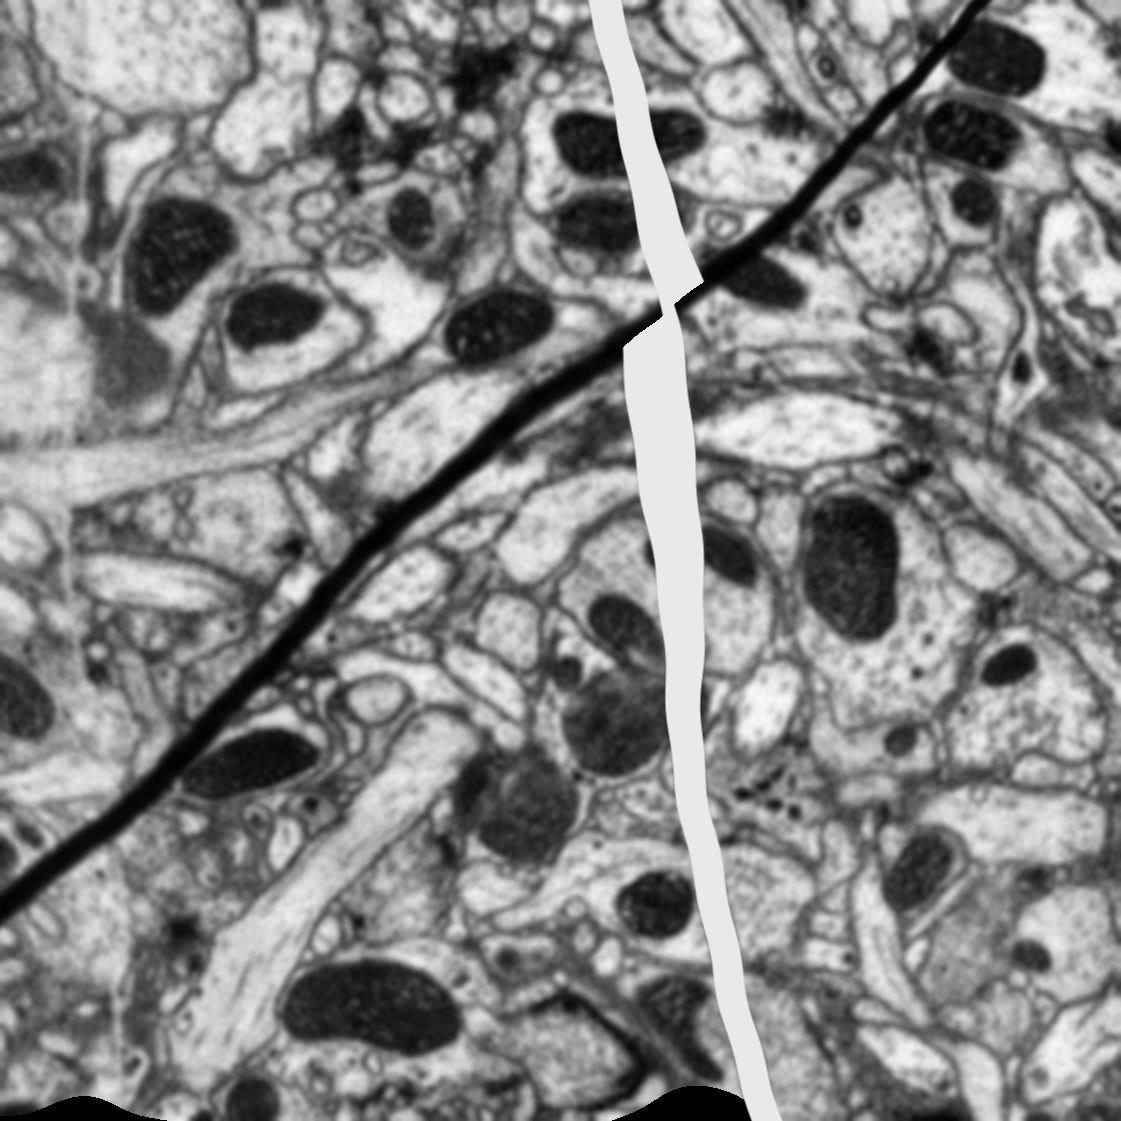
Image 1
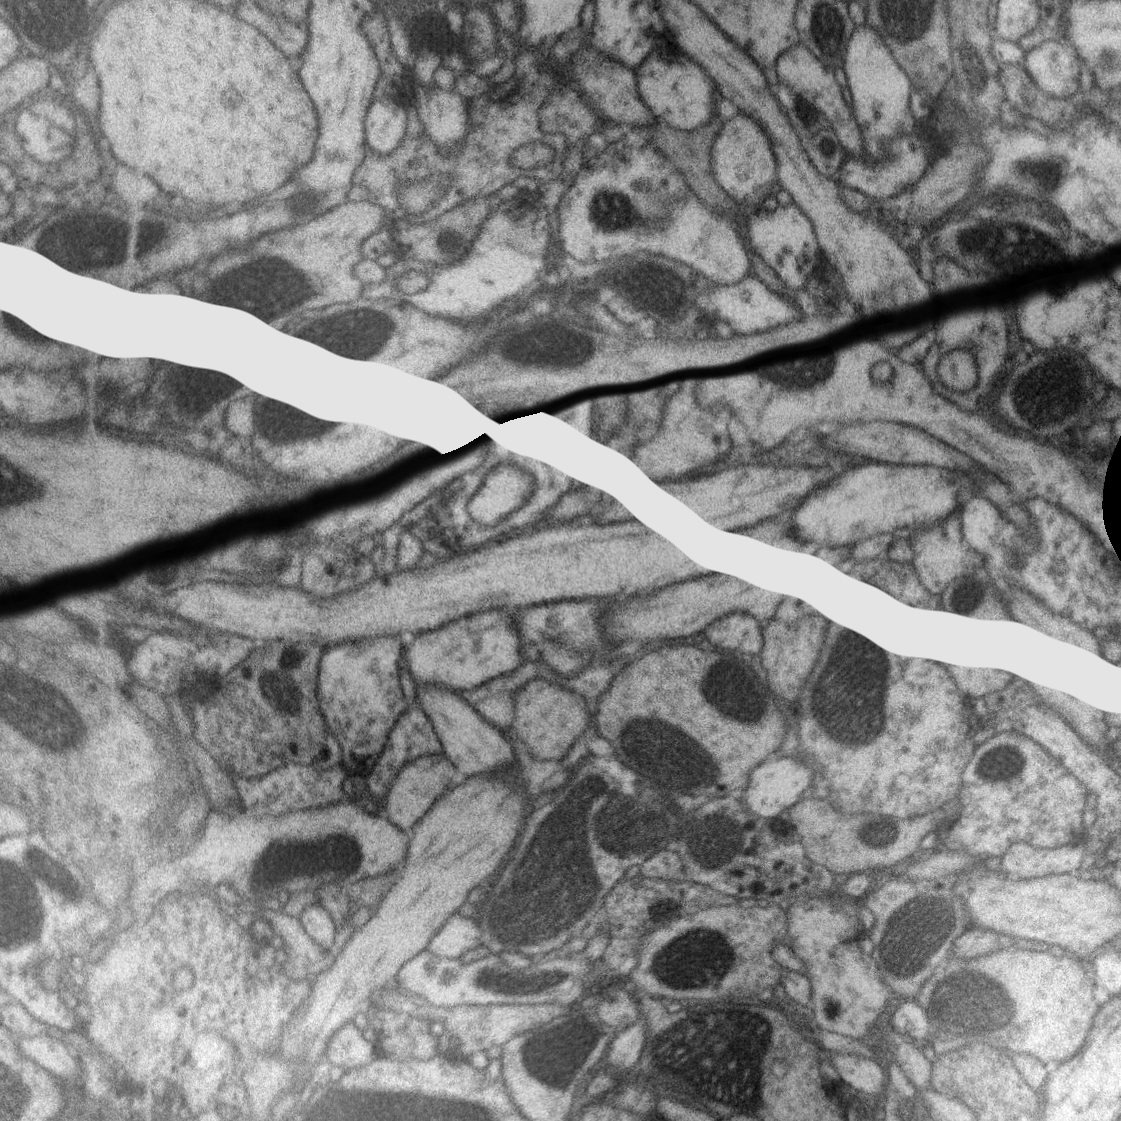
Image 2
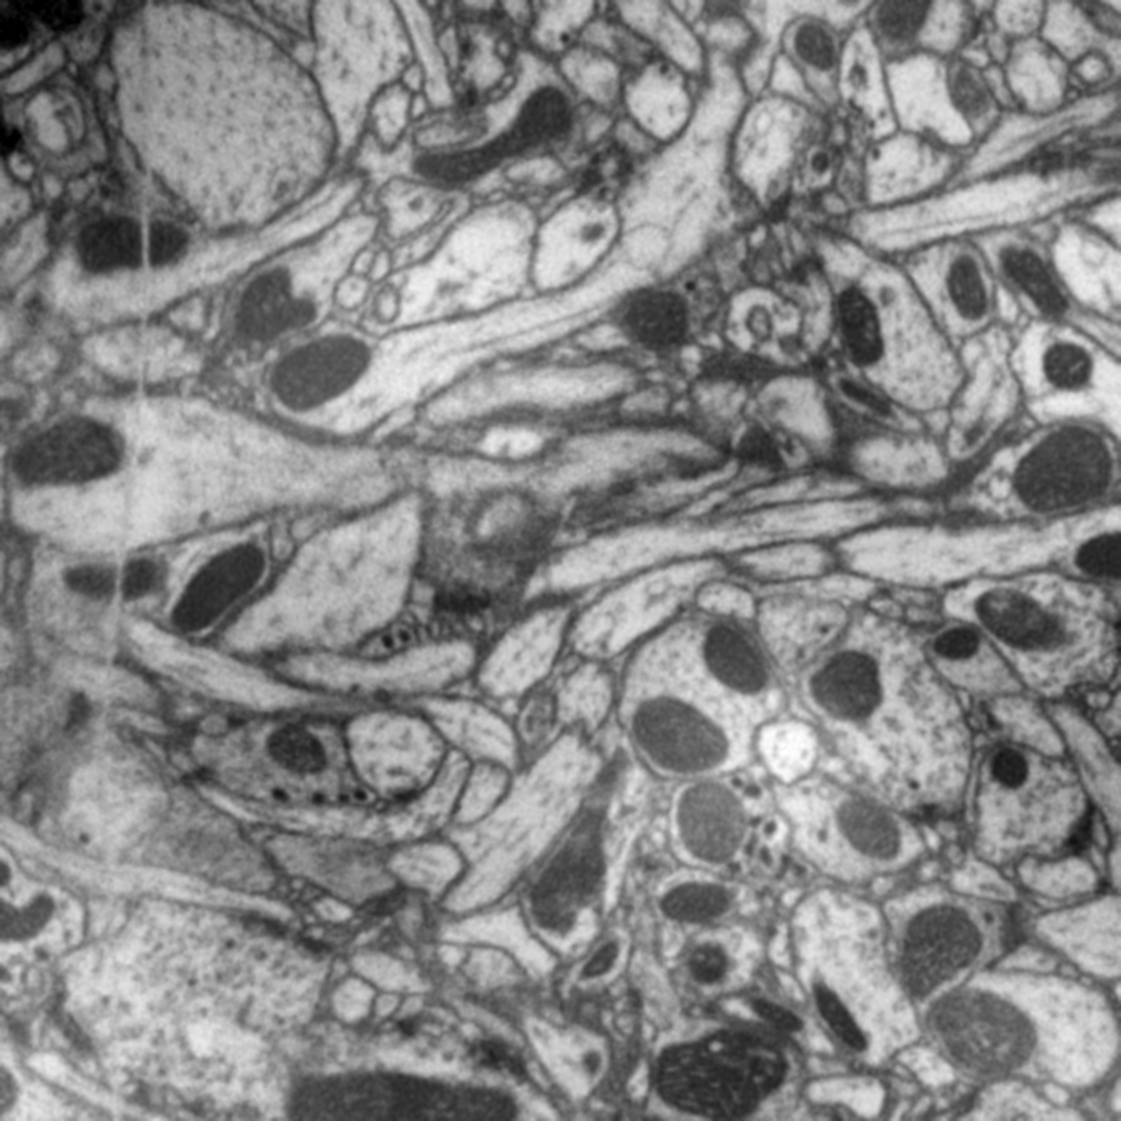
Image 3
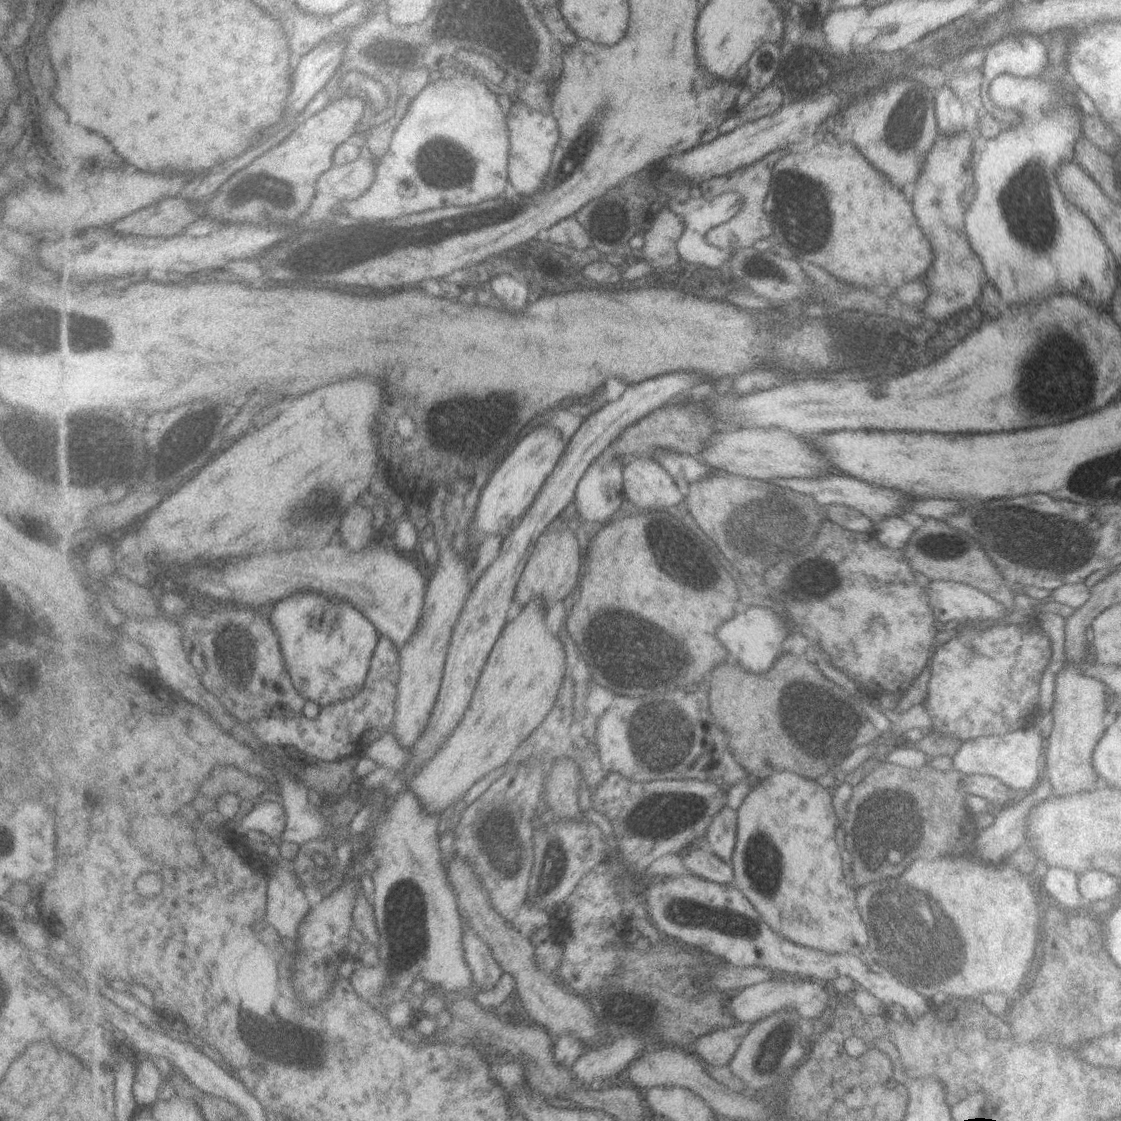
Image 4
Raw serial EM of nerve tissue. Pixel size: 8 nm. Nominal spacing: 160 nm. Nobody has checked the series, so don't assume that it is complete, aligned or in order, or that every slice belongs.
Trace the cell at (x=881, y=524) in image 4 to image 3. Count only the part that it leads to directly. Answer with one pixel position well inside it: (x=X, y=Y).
(x=1057, y=632)

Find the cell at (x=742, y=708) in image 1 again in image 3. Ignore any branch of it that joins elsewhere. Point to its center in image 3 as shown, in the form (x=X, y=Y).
(x=786, y=749)

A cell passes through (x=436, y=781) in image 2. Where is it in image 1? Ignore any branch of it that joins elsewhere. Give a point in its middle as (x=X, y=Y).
(x=374, y=702)

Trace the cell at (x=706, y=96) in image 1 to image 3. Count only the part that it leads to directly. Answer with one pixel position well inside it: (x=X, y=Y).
(x=765, y=149)

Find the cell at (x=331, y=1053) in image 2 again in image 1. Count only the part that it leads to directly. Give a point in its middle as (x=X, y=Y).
(x=328, y=938)

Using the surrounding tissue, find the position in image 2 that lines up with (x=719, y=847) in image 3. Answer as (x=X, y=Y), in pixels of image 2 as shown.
(x=718, y=859)

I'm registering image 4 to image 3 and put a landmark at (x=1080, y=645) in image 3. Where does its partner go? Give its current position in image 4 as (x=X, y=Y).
(x=1062, y=554)

